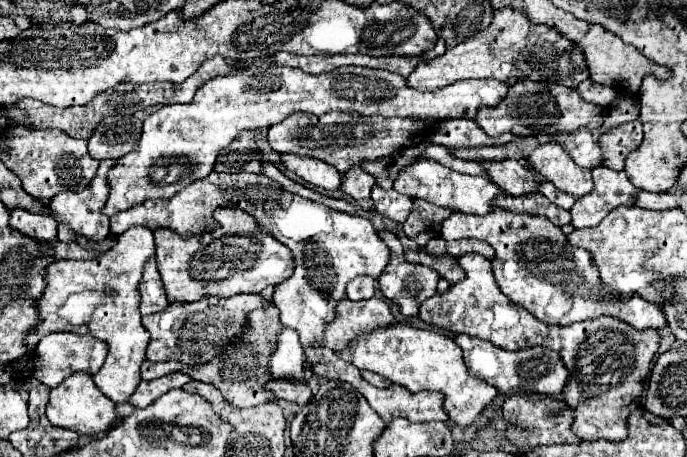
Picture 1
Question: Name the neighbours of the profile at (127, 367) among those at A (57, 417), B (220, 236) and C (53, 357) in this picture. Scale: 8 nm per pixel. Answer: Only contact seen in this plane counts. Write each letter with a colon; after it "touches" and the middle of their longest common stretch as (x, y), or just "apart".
A: touches (102, 392)
B: touches (154, 244)
C: touches (78, 333)

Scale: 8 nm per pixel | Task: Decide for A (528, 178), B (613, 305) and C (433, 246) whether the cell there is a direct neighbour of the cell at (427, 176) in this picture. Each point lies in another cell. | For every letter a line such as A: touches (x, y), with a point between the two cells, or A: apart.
A: touches (497, 184)
B: touches (472, 213)
C: apart

